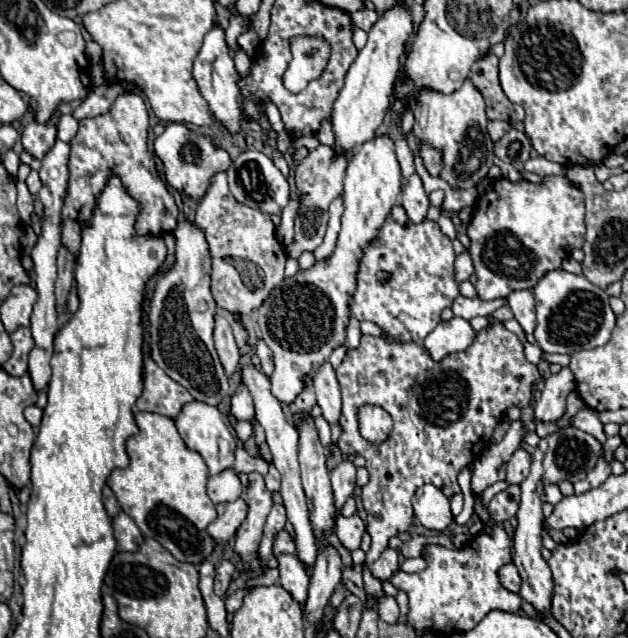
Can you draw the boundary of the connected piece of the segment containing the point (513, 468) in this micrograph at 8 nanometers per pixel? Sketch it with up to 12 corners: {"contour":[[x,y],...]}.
{"contour":[[517,449],[507,463],[509,485],[521,485],[531,467],[529,453]]}

